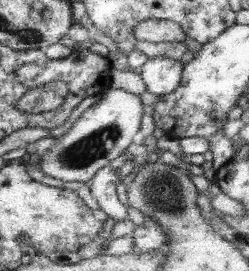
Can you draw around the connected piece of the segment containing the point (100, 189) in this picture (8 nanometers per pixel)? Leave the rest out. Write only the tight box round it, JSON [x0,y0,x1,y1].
[89,165,128,222]

